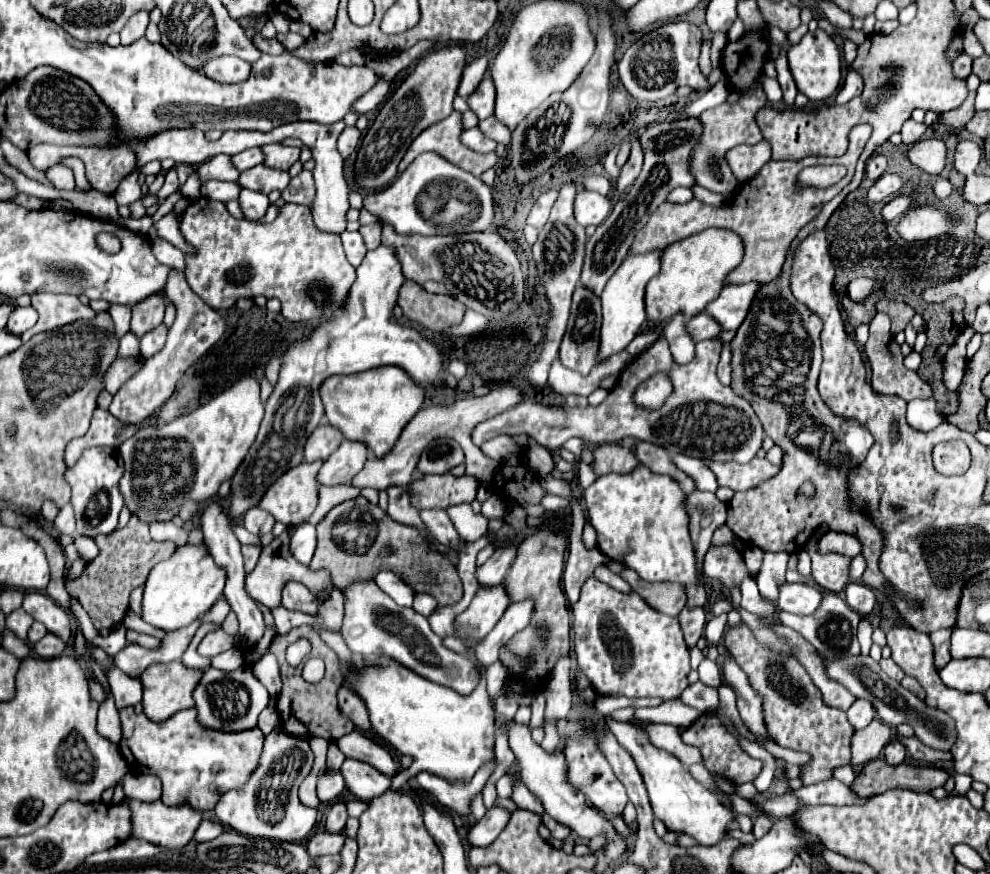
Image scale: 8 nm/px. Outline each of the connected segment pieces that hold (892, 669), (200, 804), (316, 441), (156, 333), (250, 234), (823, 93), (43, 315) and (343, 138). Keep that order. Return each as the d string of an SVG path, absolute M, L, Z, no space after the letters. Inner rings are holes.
M892 658L880 660L880 666L882 670L890 676L890 678L894 678L894 680L901 682L902 678L904 678L904 672L902 672L902 668L896 664Z
M134 708L120 710L120 722L122 722L122 740L120 740L120 752L128 762L130 772L134 774L152 774L162 780L162 802L170 806L178 806L182 802L194 806L196 810L212 810L218 802L218 796L230 788L238 788L248 780L252 770L256 768L262 752L264 734L258 728L246 730L246 732L216 732L206 730L196 722L196 710L182 710L170 716L162 722L152 722L144 714L136 714Z
M330 424L318 426L318 430L314 430L314 434L310 434L310 438L306 438L304 460L306 462L326 460L340 446L342 440L344 440L344 436L336 428L330 428Z
M160 324L156 330L152 330L152 332L148 332L142 340L140 340L140 354L148 360L148 358L152 358L154 354L158 354L160 350L162 350L162 346L164 346L164 342L166 342L166 326L164 324Z
M198 198L190 202L190 212L180 218L180 232L184 240L196 250L194 256L186 256L186 280L190 288L212 308L230 308L240 298L278 298L282 302L282 316L290 322L322 320L330 318L342 302L356 278L356 270L344 256L340 236L322 234L314 228L310 208L302 204L284 204L280 216L270 224L240 222L236 220L222 202L210 198Z
M822 30L806 32L802 36L802 40L788 50L788 62L790 62L790 70L796 80L798 90L802 94L806 94L810 102L824 102L838 90L838 84L842 78L840 52L838 52L838 46L834 44L834 40L826 32L822 32Z
M32 294L32 306L38 310L40 318L30 330L20 334L22 342L30 340L38 332L52 330L80 318L92 318L92 310L80 304L78 296L72 294Z
M356 126L344 128L342 134L340 134L340 138L338 138L338 152L342 154L342 158L348 158L348 156L356 150L358 142L360 142L360 132L358 132L358 128L356 128Z

